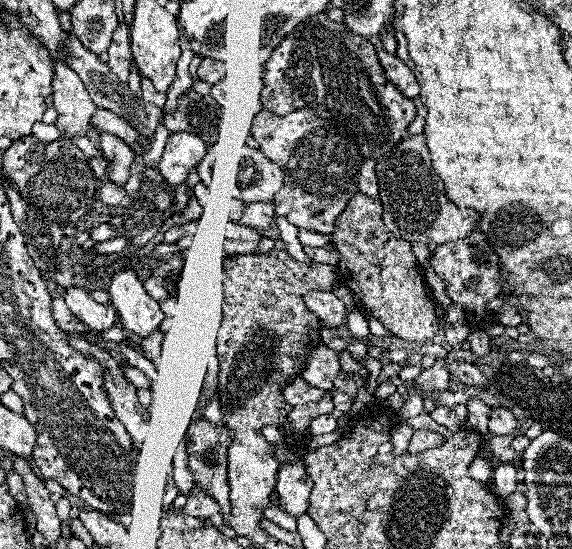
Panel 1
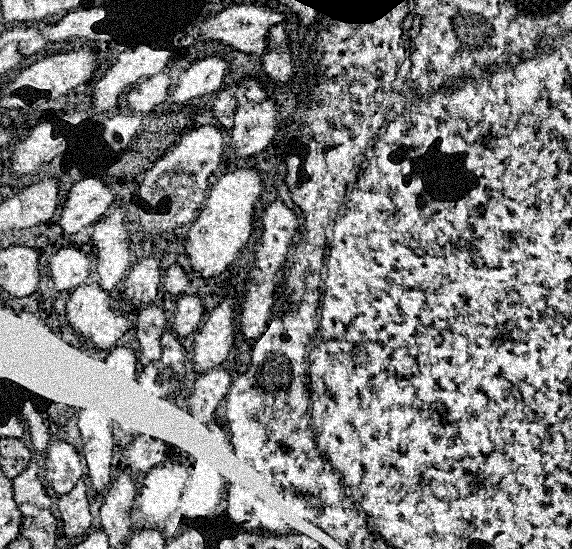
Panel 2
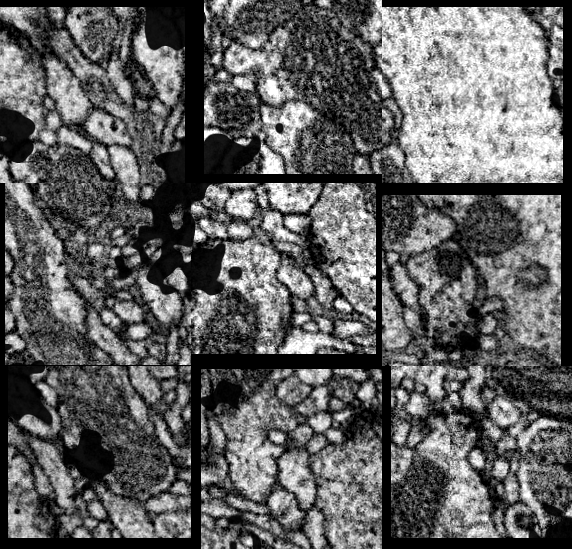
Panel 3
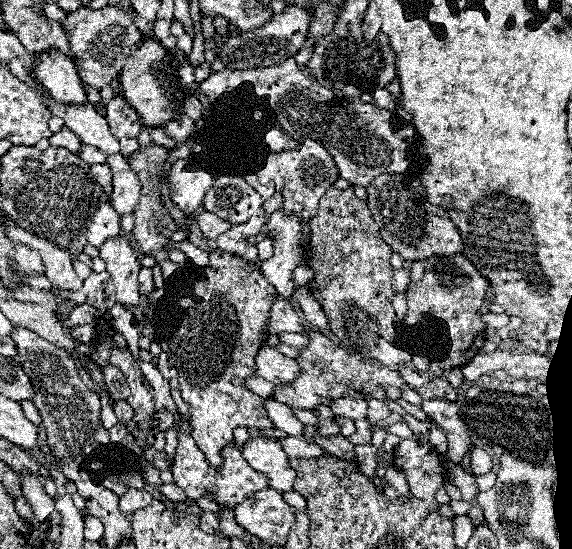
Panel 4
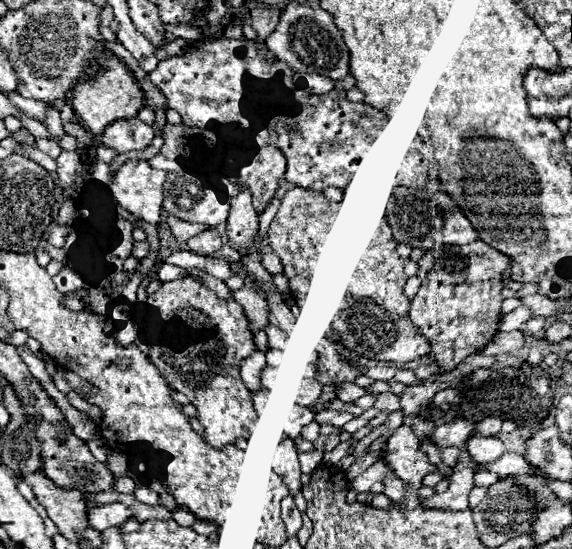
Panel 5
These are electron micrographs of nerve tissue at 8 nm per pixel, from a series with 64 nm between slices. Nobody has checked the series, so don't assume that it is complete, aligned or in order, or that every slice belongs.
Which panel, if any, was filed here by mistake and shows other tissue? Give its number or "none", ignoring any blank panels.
2

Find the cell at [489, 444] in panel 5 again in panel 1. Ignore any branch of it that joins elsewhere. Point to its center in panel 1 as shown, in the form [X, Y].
[502, 422]

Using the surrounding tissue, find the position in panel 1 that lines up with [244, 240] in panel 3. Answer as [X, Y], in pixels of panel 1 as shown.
[265, 255]

